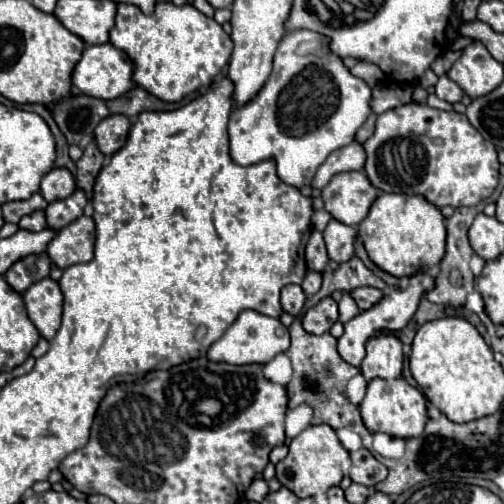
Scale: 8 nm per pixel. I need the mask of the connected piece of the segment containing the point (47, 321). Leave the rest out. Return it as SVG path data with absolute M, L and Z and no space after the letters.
M46 277L26 289L24 305L30 321L36 325L44 339L52 339L62 321L62 291L60 285Z

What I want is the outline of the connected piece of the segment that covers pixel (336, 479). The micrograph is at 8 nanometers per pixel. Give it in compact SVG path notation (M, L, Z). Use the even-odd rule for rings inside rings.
M310 425L298 437L292 439L286 459L276 465L276 479L298 497L312 497L324 493L334 485L340 485L342 477L348 475L348 469L350 455L342 447L334 429L328 425Z

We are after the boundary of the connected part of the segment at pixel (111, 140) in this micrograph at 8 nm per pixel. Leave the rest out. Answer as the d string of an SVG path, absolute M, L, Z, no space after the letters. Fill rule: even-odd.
M110 115L100 121L96 127L96 145L104 155L114 155L124 143L130 133L130 121L126 115Z

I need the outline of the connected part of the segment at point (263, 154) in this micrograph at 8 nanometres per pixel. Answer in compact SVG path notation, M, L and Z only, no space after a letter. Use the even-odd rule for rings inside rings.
M294 29L284 35L284 39L278 45L274 71L260 89L260 93L248 101L246 105L234 107L230 113L228 133L230 133L230 155L238 165L254 165L258 161L264 161L268 157L276 159L278 177L296 189L310 185L316 169L326 161L326 157L340 149L350 145L356 139L356 131L362 127L362 123L372 113L370 101L372 101L372 89L366 85L364 79L354 77L350 69L342 63L338 55L334 55L328 47L330 39L322 33L314 33L310 29ZM302 43L320 45L318 51L306 53L302 49Z

